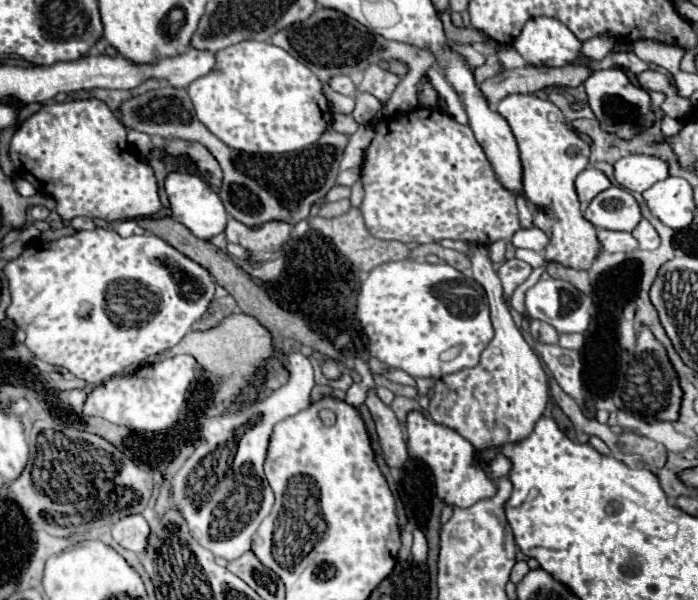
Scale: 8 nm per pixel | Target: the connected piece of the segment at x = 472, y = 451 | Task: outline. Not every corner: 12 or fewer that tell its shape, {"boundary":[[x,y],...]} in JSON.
{"boundary":[[424,412],[406,416],[408,458],[468,508],[496,494],[476,450]]}

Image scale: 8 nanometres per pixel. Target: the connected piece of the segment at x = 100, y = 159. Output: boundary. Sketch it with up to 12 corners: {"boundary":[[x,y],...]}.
{"boundary":[[102,100],[44,104],[8,156],[64,224],[154,218]]}

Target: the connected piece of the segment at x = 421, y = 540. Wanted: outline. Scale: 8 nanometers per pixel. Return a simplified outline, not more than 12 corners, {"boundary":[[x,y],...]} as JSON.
{"boundary":[[414,530],[412,556],[424,562],[428,554],[422,530]]}

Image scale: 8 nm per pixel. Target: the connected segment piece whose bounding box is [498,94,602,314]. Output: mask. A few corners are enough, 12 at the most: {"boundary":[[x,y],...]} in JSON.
{"boundary":[[506,96],[498,112],[518,142],[544,264],[590,270],[602,252],[574,188],[590,146],[558,106]]}

